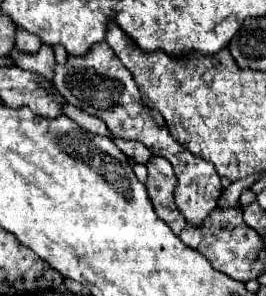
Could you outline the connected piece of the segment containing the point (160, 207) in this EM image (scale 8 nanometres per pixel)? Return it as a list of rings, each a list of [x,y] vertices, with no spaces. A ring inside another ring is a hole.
[[[152,157],[146,163],[148,167],[148,179],[146,179],[146,191],[154,205],[156,215],[170,225],[170,229],[190,247],[190,229],[193,226],[182,217],[182,213],[176,207],[174,201],[174,189],[176,189],[176,175],[172,171],[172,165],[164,157]]]

